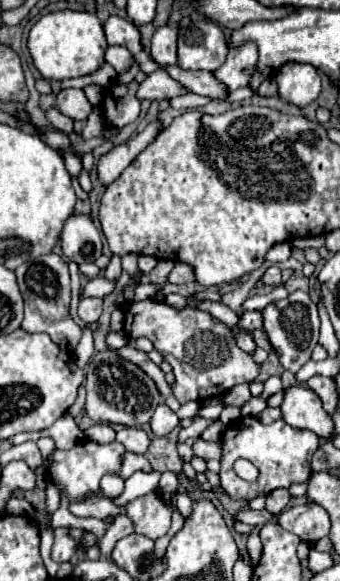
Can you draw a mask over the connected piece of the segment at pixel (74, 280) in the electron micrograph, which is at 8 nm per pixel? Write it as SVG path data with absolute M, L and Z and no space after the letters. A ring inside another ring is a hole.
M70 263L70 278L71 278L71 304L70 314L74 321L84 328L83 321L78 317L78 305L80 301L80 281L78 281L78 265Z

